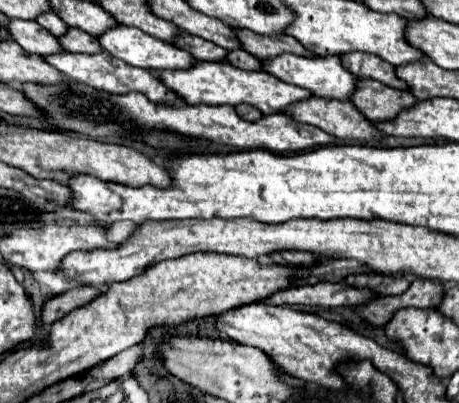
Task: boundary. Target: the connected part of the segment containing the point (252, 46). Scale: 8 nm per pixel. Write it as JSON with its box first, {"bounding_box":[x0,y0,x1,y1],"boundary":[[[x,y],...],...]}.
{"bounding_box":[236,32,314,60],"boundary":[[[236,32],[244,44],[244,50],[266,60],[266,58],[276,58],[280,54],[296,54],[296,56],[314,56],[312,52],[308,52],[296,38],[284,34],[284,36],[260,36],[254,32]]]}

